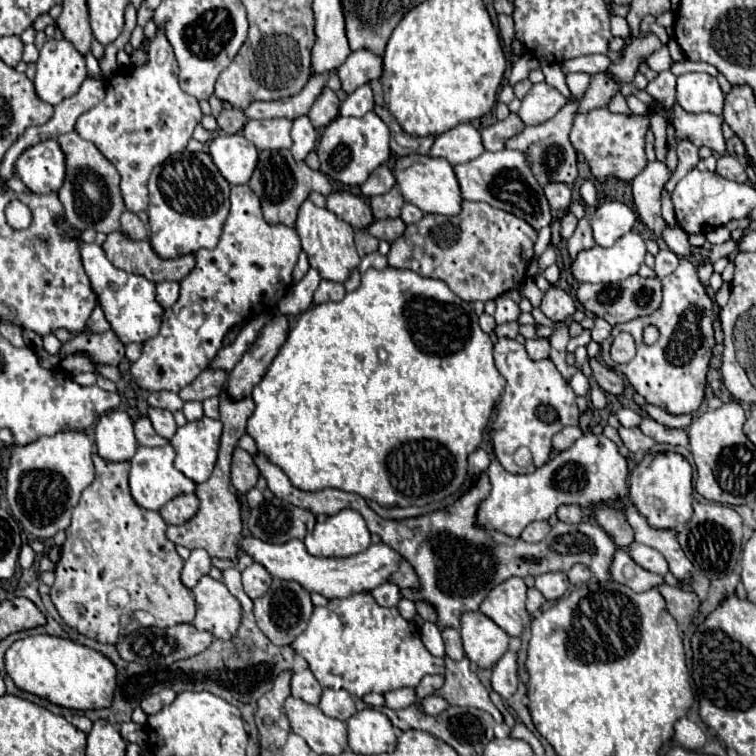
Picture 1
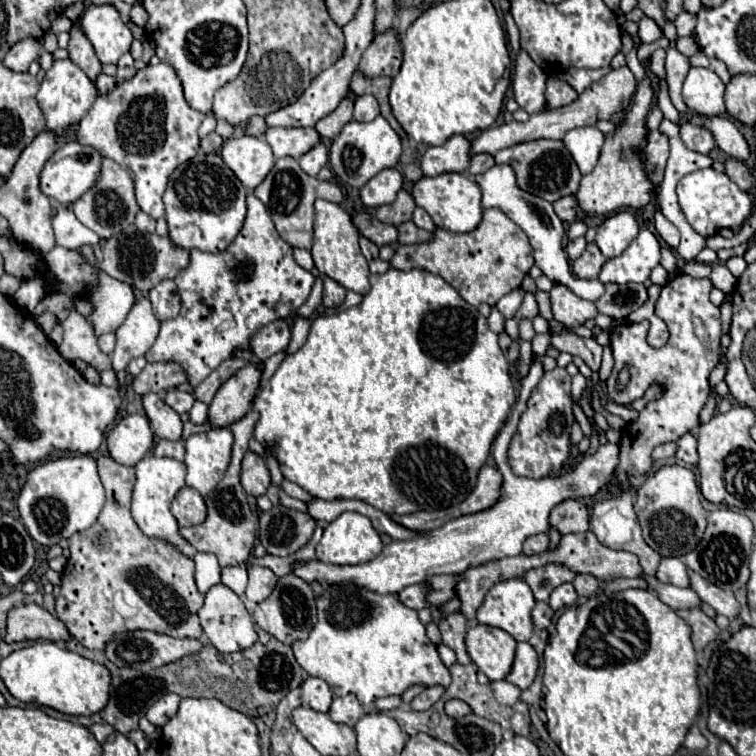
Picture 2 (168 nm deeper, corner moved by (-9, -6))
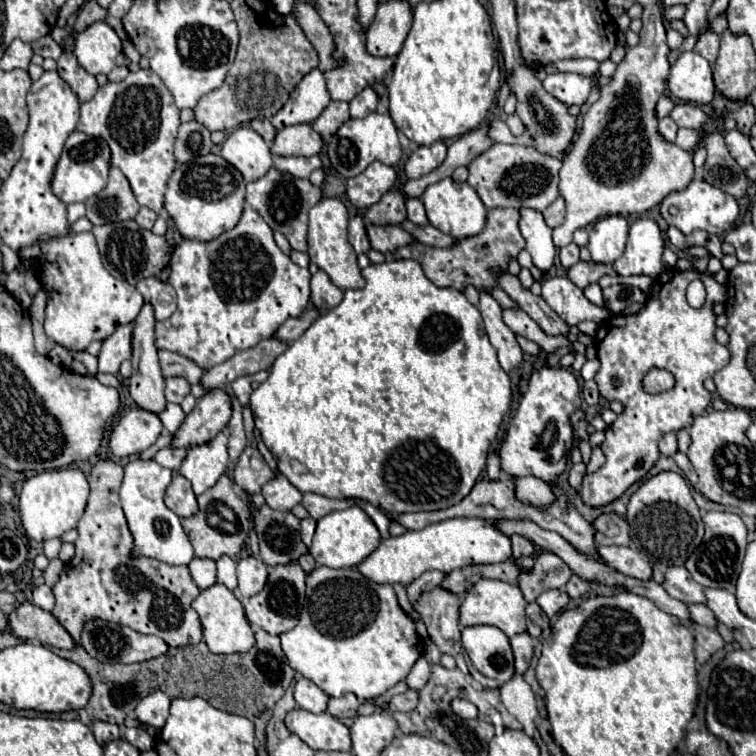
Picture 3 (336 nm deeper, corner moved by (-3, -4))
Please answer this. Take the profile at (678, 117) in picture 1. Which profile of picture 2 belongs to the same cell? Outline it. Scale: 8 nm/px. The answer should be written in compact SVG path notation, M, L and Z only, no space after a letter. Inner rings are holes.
M694 117L690 123L704 125L714 133L716 145L720 151L724 151L728 157L734 157L738 161L750 161L750 145L746 137L736 129L736 125L726 117Z

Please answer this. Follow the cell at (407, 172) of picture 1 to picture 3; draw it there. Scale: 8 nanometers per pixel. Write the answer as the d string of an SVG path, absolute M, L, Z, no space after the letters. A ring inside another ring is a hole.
M446 177L430 187L426 187L426 191L422 193L422 203L426 207L428 213L428 221L432 225L436 225L436 229L440 229L442 233L454 237L454 239L466 239L472 235L478 235L484 229L486 223L486 205L480 201L478 193L462 181L454 181L452 177Z

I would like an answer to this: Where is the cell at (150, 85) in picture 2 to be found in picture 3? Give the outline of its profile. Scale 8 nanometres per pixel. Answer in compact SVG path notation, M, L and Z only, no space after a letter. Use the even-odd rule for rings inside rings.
M138 69L136 73L128 73L128 77L120 83L108 83L104 87L98 87L96 95L90 101L82 103L80 121L78 121L78 131L100 137L108 143L108 147L112 151L110 163L126 175L136 201L142 207L148 207L156 213L162 211L166 181L176 167L174 141L176 141L178 127L180 127L180 109L172 101L172 93L168 93L168 87L164 85L164 81L160 81L160 77L156 77L156 73L152 73L152 69Z

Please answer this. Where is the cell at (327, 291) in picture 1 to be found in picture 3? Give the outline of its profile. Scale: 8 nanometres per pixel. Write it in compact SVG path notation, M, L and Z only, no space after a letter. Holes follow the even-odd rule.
M318 271L316 275L312 275L312 281L310 281L310 287L312 287L312 303L316 307L326 307L326 309L332 309L336 307L344 293L330 281L330 277L324 273L324 271Z

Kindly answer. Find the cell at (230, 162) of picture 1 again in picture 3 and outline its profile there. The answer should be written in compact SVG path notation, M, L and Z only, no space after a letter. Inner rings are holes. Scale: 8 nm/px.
M250 127L234 129L220 147L220 155L234 165L244 181L256 181L272 167L272 155L264 139Z

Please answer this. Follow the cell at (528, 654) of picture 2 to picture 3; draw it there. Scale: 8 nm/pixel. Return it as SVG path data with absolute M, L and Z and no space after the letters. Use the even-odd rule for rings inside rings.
M520 633L520 635L514 635L510 639L510 645L512 645L512 651L514 651L514 665L516 665L516 675L524 675L524 671L528 669L530 665L530 659L532 659L532 637L528 633Z

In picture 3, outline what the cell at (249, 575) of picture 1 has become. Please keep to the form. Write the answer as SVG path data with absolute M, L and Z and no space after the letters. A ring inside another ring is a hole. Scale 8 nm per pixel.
M254 557L240 559L238 563L238 591L242 597L252 597L262 591L268 579L268 567Z

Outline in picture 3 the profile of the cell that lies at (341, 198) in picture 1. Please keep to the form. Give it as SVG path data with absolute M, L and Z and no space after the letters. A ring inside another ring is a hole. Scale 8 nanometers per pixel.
M366 223L366 233L372 243L372 249L376 249L384 255L392 253L396 247L412 243L412 235L406 233L400 225L384 225L382 227L382 225Z

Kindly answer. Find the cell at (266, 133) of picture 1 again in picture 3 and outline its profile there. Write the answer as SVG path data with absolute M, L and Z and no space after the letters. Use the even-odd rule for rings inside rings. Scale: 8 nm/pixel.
M290 125L280 129L270 147L272 155L278 157L292 157L292 155L310 157L320 153L320 149L322 137L310 125Z

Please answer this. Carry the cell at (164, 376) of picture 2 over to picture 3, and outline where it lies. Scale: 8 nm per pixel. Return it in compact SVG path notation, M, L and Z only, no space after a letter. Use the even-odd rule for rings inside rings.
M158 351L158 359L160 359L160 367L164 377L184 377L188 383L198 383L204 369L200 369L196 363L188 361L182 355L170 353L170 351Z

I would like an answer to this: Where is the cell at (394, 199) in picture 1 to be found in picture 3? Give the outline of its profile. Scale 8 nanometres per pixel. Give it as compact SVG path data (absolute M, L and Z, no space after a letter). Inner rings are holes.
M396 189L388 191L378 203L368 207L366 219L374 225L400 225L406 219L406 203L404 195Z

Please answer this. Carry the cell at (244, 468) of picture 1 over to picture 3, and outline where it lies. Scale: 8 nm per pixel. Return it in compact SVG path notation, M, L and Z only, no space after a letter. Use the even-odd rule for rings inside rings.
M248 445L242 451L242 455L236 463L236 469L234 469L236 485L240 485L248 495L254 495L254 493L260 493L262 485L268 483L270 479L272 479L272 469L260 455L258 447Z

